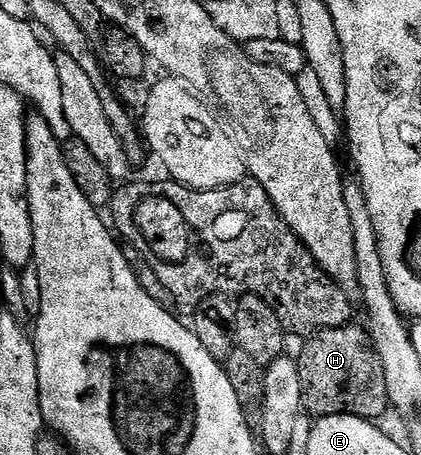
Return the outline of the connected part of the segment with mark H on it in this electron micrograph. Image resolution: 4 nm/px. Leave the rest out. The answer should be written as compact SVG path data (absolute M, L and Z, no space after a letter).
M363 326L328 327L307 340L308 343L298 354L301 375L301 397L303 410L312 417L321 415L356 415L359 419L379 420L379 415L390 411L390 400L386 389L386 373L382 361L372 344L372 336Z

